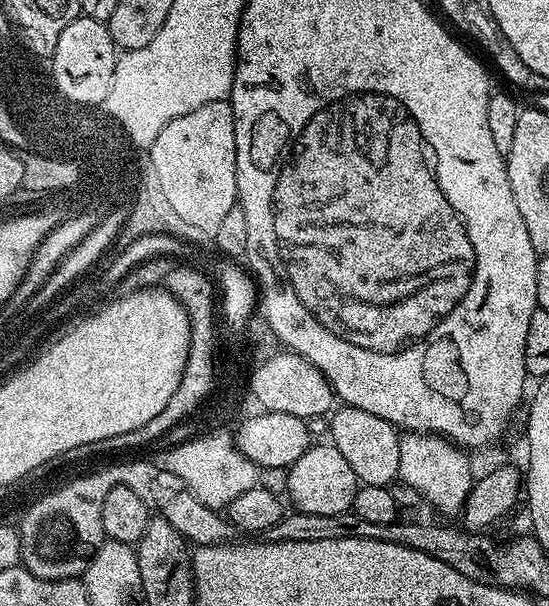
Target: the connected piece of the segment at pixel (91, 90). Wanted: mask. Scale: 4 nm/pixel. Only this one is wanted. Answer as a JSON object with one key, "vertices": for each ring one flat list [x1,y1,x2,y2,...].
{"vertices":[[78,17,59,33,57,42,52,44,53,60,51,72,54,75,54,85,60,92,72,96,76,104,101,105,104,104,107,93,111,89,111,77,115,77,115,65,119,54,118,47,113,43,113,38,108,26,99,19,87,19]]}

